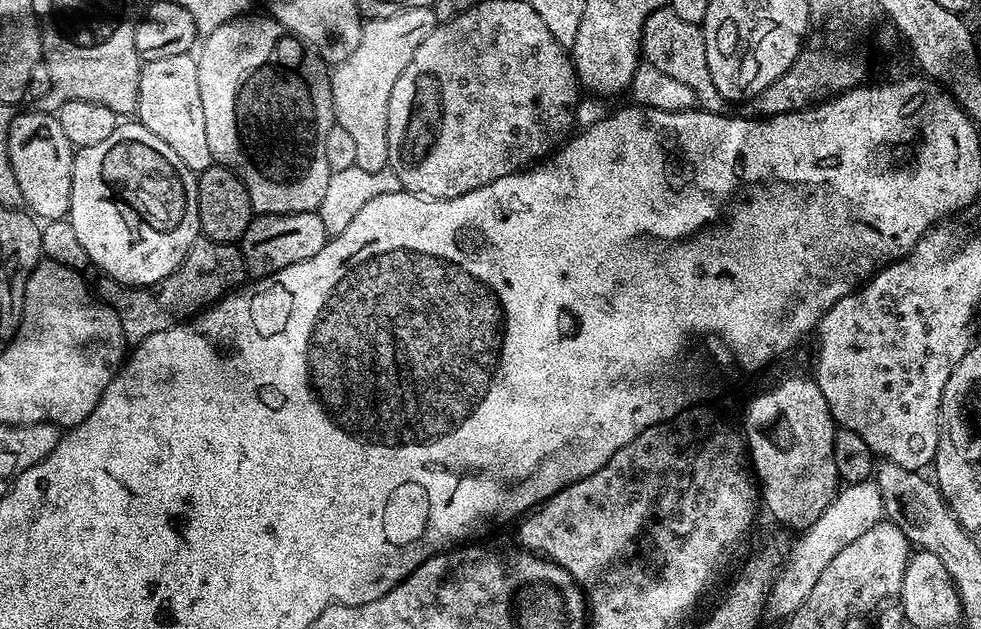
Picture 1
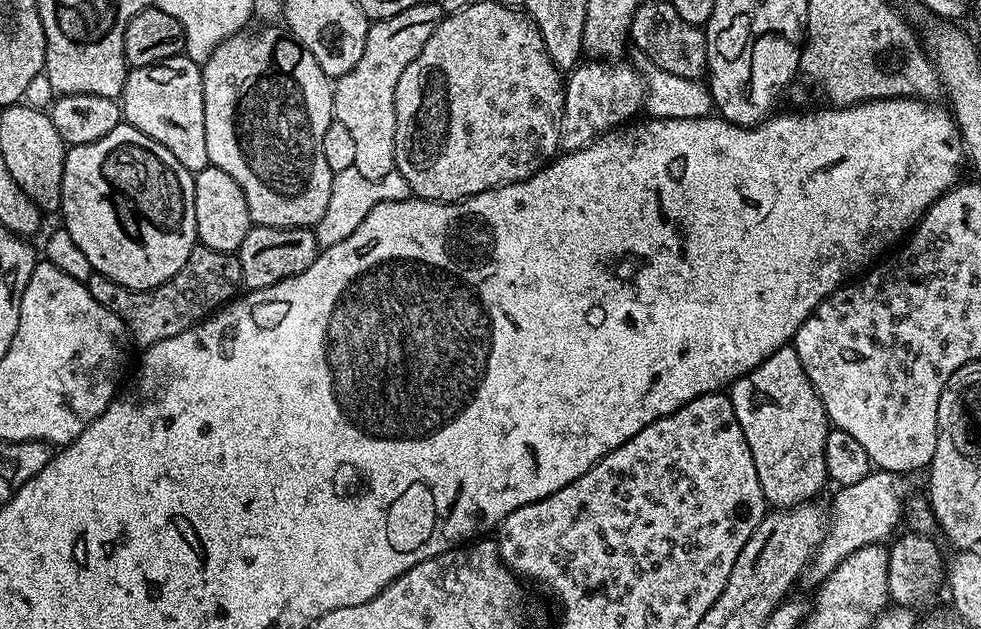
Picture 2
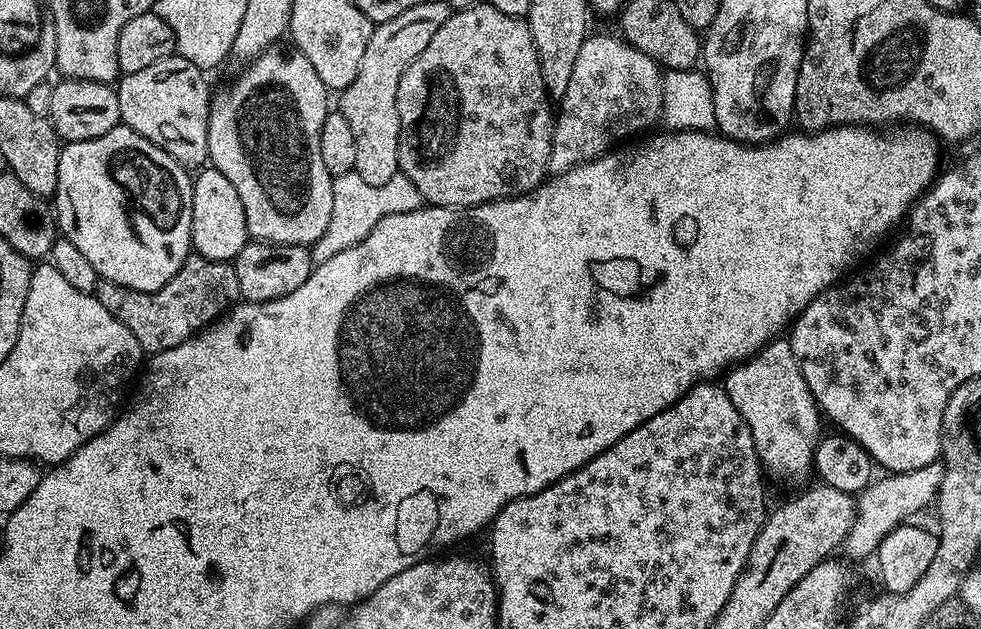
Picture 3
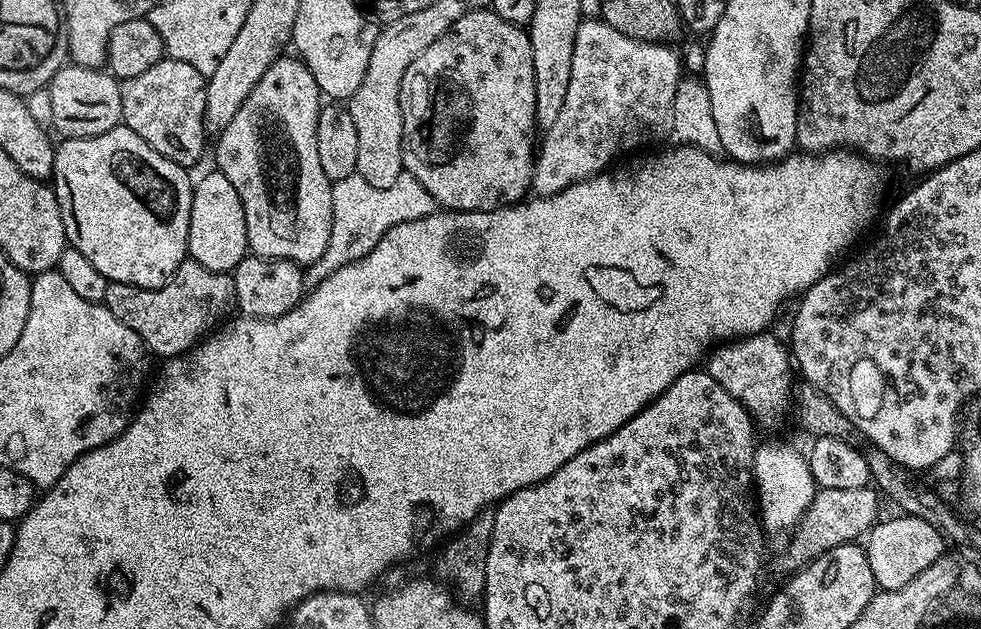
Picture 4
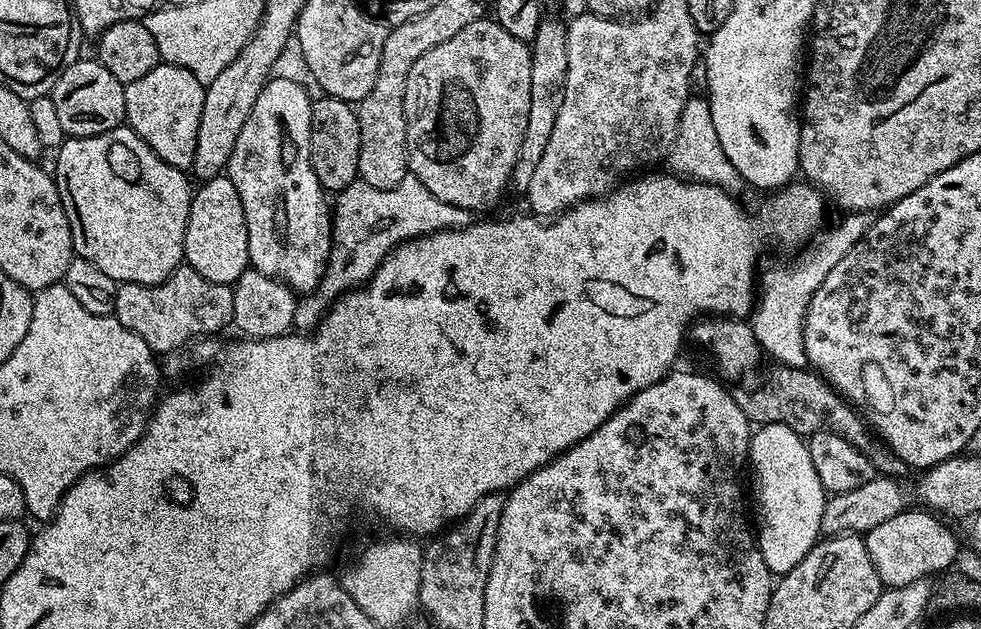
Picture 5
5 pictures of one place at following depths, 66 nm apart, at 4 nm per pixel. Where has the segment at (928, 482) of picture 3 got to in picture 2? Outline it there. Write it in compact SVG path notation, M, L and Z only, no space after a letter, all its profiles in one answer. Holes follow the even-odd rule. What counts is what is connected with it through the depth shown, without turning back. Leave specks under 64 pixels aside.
M873 470L861 481L840 488L834 498L832 512L830 508L824 540L817 548L808 568L804 570L803 582L810 585L810 588L817 587L850 554L866 545L881 543L886 537L889 539L902 516L902 498L908 490L905 480L907 479L901 473Z

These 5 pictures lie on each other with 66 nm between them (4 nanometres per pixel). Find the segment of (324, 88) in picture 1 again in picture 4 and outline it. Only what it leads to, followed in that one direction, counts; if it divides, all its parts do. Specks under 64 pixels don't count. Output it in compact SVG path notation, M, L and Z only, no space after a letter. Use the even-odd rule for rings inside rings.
M299 58L288 59L278 59L268 67L266 74L262 74L262 78L254 86L254 90L250 90L246 102L242 102L238 114L234 114L234 122L230 122L230 126L226 126L226 130L218 133L217 140L220 141L216 144L215 167L222 174L226 174L226 178L230 178L234 190L238 190L238 198L242 198L242 210L246 214L246 234L248 235L249 249L255 255L264 256L267 260L293 260L295 264L311 266L315 260L322 258L322 254L326 250L326 242L330 242L330 226L332 225L330 194L332 193L333 181L326 178L326 174L322 170L322 162L318 158L318 118L322 107L320 87L318 82L314 82L314 74L310 74L310 70L305 66L303 60Z

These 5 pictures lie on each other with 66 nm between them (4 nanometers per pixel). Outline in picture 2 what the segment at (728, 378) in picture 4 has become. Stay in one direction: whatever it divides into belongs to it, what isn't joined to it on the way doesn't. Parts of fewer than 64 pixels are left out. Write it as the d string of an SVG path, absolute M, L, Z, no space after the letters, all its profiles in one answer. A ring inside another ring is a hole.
M785 346L766 358L754 370L740 376L730 386L730 399L738 426L746 434L746 446L754 454L754 470L758 470L758 482L764 491L765 501L777 509L793 508L796 504L807 504L817 499L816 495L829 483L826 470L826 438L830 431L828 412L822 406L795 347Z

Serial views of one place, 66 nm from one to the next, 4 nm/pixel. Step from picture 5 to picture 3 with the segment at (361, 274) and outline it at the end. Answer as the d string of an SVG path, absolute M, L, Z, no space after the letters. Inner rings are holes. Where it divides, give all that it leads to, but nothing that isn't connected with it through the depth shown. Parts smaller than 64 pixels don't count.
M353 170L335 177L332 181L332 189L334 206L330 210L330 226L326 226L322 238L318 238L310 246L313 265L326 262L326 258L362 242L366 234L370 234L370 230L374 230L374 226L382 222L382 218L390 214L409 212L421 207L422 204L418 186L414 186L414 182L410 182L410 178L402 174L390 178L390 182L382 186L370 186L370 182L362 182L359 174Z

